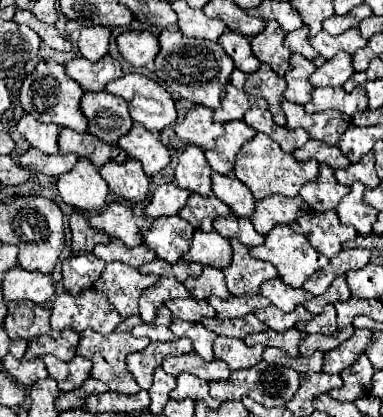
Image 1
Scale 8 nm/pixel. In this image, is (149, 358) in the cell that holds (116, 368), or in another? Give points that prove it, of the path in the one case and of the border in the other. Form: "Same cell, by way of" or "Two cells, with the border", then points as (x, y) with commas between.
Two cells, with the border (142, 389), (135, 380), (135, 375), (129, 370), (126, 359), (133, 352), (144, 350), (150, 344), (150, 341)

